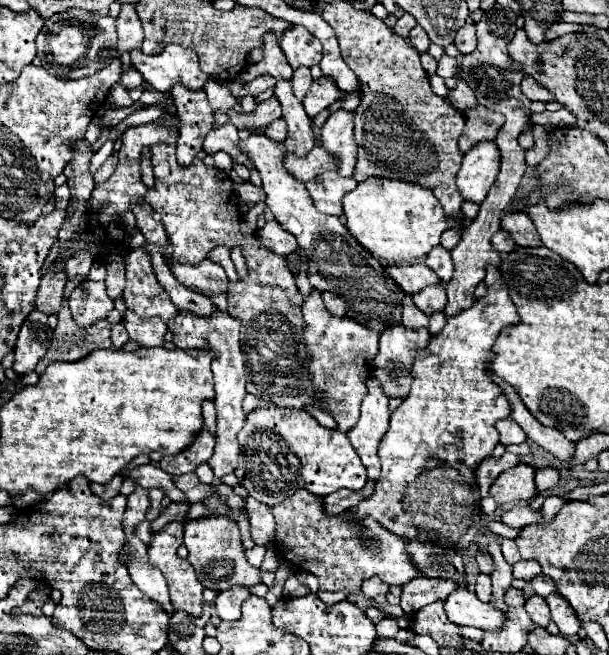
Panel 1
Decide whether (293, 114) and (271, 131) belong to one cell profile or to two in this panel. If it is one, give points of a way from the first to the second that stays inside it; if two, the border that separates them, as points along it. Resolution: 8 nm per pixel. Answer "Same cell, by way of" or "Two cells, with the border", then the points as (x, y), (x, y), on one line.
Two cells, with the border (282, 117), (284, 118), (284, 120), (286, 120), (286, 124), (288, 127), (287, 140), (282, 144)

